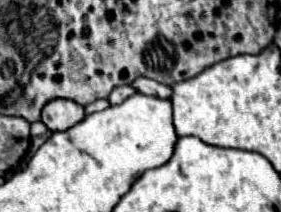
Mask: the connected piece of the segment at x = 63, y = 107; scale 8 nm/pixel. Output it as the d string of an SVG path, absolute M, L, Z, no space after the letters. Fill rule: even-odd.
M52 99L52 101L48 101L48 105L44 105L40 121L50 131L66 131L68 127L76 125L84 117L86 115L84 115L82 105L78 105L70 99Z

